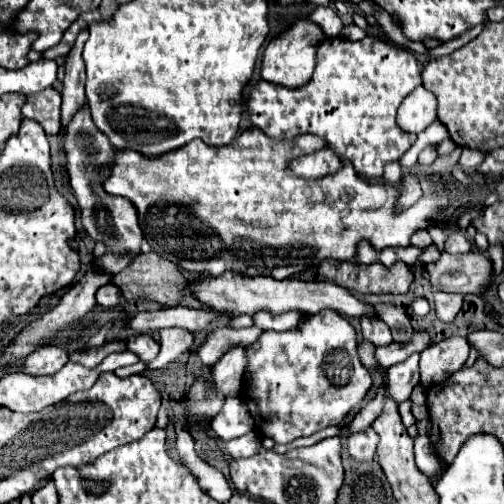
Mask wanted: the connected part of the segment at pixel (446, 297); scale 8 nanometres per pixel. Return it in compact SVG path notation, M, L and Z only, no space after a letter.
M434 292L434 302L436 302L436 312L438 318L444 322L452 322L456 314L462 308L462 294L448 294L448 292Z

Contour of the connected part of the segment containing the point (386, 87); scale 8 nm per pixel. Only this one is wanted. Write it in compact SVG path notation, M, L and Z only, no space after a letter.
M366 36L358 42L344 38L326 38L318 46L318 64L308 84L298 90L282 88L260 80L248 98L248 114L256 128L276 140L292 140L300 134L316 134L328 142L328 148L304 156L290 164L298 176L314 180L340 168L342 158L352 162L366 180L380 180L384 164L404 156L416 140L416 134L402 132L396 124L398 104L422 84L414 54Z

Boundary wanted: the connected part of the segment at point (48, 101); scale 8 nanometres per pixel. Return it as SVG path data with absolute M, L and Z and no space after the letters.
M46 88L42 92L26 96L26 102L22 106L22 116L40 122L48 134L58 134L62 128L60 104L62 104L61 93L54 88Z

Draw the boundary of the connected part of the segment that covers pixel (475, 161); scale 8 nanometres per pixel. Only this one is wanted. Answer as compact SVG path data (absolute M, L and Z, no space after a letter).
M463 148L462 158L459 159L459 165L460 168L468 170L468 168L476 168L476 166L480 166L482 160L484 160L484 152Z

